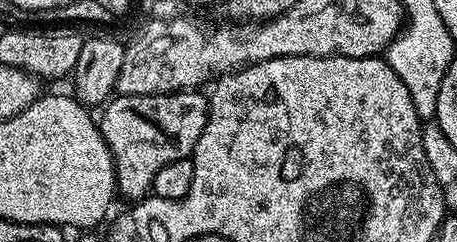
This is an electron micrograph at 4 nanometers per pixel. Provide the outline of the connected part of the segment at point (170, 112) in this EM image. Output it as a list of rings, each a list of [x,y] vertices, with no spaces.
[[[201,90],[176,91],[172,95],[118,95],[101,108],[102,136],[114,158],[116,191],[129,201],[147,198],[154,178],[164,165],[193,156],[196,141],[208,125],[210,101]]]

